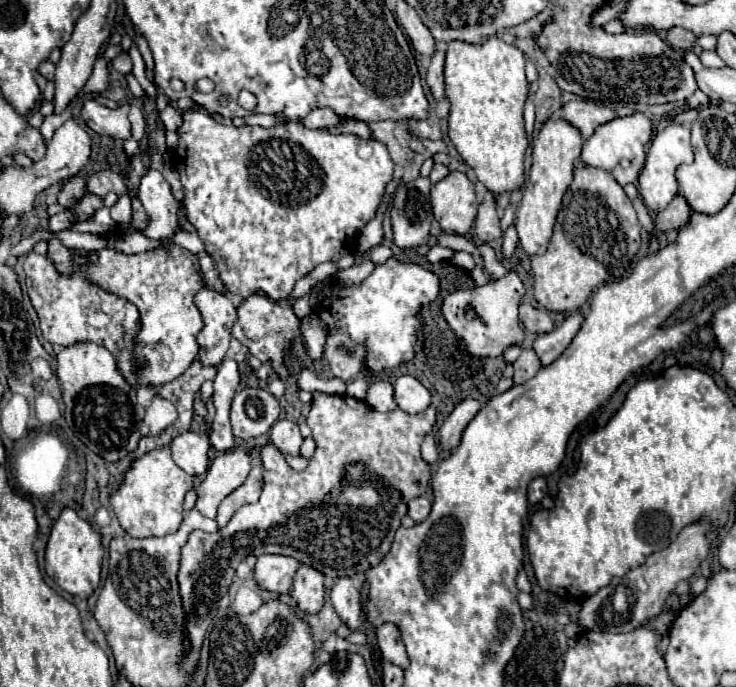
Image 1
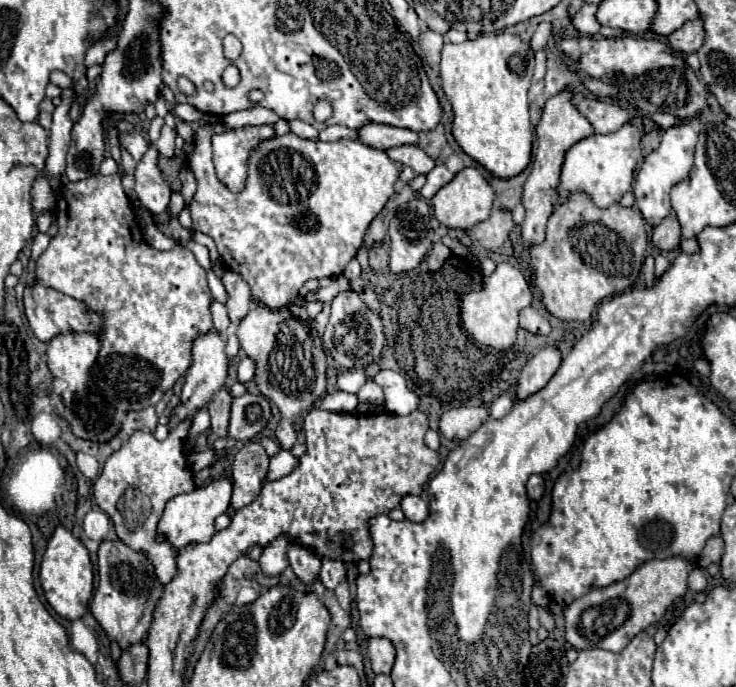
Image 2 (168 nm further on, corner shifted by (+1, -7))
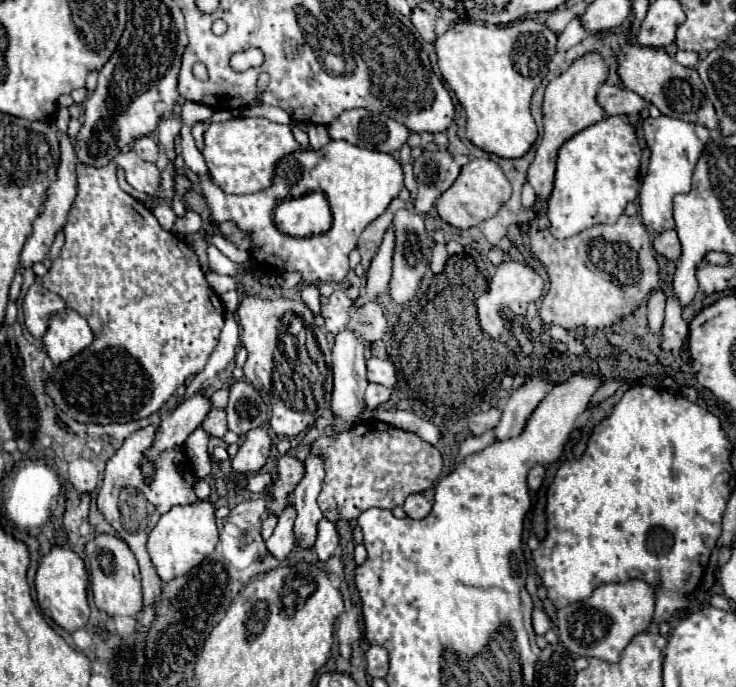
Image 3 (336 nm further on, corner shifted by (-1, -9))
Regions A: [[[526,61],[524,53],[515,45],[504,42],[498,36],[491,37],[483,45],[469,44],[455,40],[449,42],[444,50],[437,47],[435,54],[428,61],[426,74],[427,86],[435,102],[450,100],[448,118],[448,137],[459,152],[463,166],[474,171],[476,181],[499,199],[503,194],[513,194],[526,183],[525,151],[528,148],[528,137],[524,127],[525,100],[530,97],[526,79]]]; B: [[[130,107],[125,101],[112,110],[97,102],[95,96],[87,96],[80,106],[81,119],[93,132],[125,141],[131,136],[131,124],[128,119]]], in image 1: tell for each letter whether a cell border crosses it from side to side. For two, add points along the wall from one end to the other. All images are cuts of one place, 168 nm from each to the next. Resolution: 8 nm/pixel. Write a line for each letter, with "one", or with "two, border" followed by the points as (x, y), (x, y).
A: two, border (444, 49), (443, 81), (444, 94), (446, 96)
B: one

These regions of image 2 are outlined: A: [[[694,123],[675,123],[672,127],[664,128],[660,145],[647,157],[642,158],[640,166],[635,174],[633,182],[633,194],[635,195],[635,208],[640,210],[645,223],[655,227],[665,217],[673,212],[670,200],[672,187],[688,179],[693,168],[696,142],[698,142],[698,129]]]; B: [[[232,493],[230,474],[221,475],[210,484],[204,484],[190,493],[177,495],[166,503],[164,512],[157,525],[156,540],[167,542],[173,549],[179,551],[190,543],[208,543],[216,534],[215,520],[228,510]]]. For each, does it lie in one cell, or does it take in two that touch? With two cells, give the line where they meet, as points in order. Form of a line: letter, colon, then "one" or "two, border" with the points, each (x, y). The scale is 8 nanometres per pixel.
A: one
B: one

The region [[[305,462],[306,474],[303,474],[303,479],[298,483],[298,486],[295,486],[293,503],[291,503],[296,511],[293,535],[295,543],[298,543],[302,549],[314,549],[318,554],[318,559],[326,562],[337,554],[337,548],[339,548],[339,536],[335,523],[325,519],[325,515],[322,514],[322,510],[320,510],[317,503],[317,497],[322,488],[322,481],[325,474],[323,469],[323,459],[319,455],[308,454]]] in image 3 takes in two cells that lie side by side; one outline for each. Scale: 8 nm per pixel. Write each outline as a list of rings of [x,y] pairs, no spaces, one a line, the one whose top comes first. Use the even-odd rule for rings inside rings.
[[[308,454],[305,460],[306,474],[295,486],[293,503],[296,520],[293,525],[295,543],[305,550],[313,549],[320,520],[325,518],[317,503],[324,478],[323,459],[319,455]]]
[[[323,518],[318,525],[318,536],[313,549],[318,554],[318,559],[326,562],[337,554],[337,548],[339,548],[337,527],[332,521]]]

